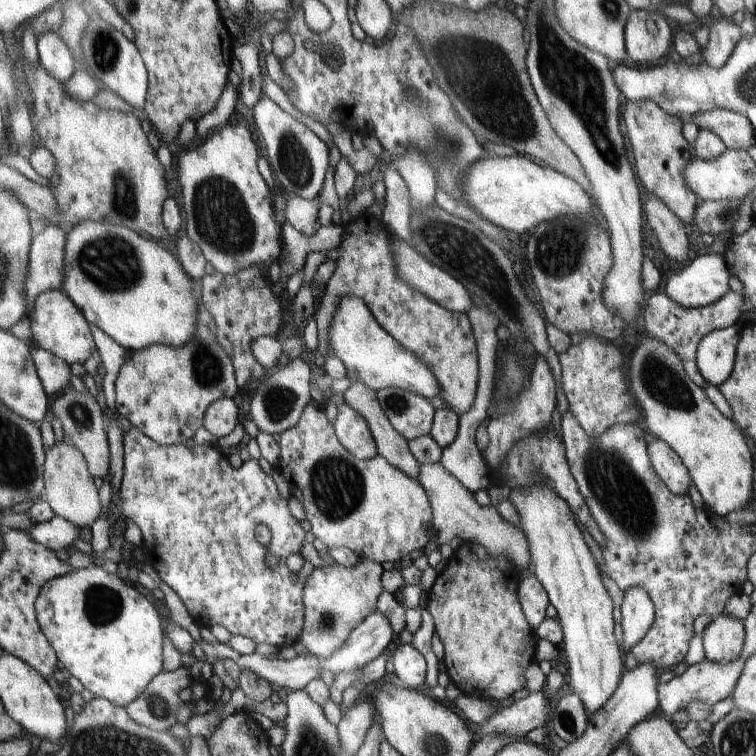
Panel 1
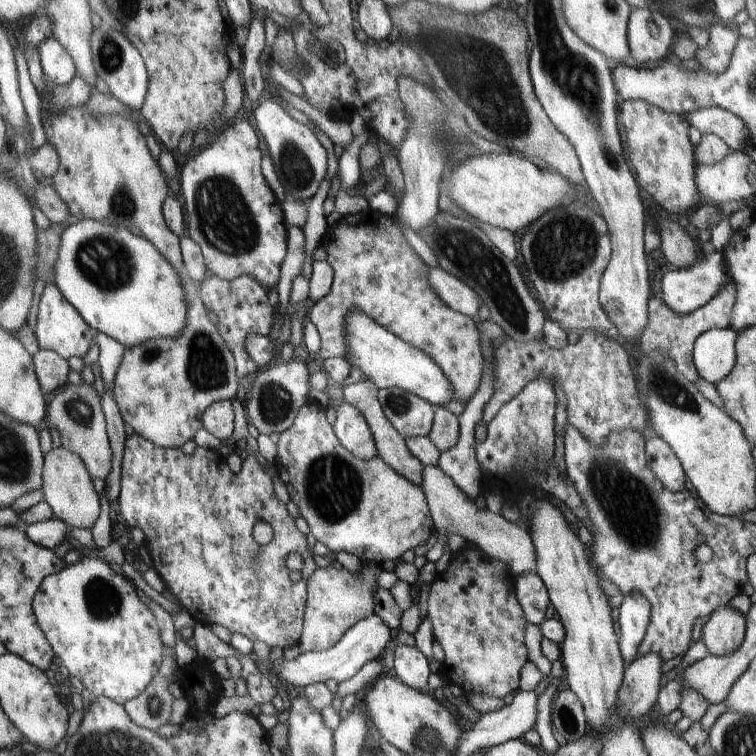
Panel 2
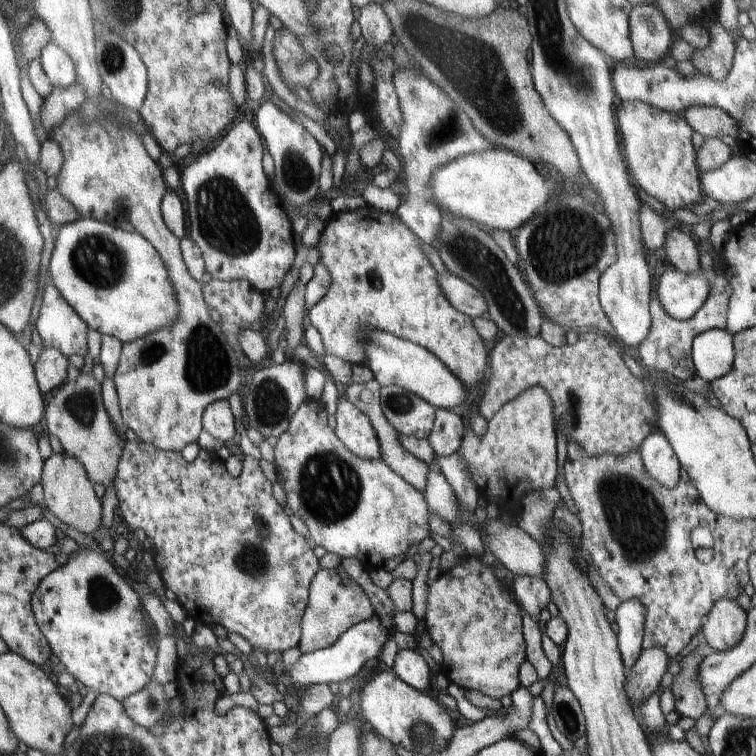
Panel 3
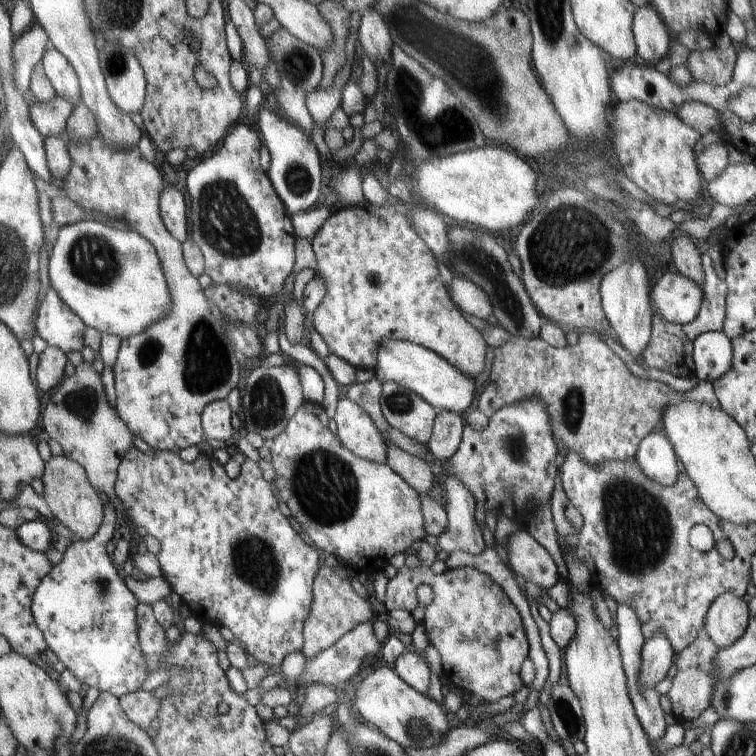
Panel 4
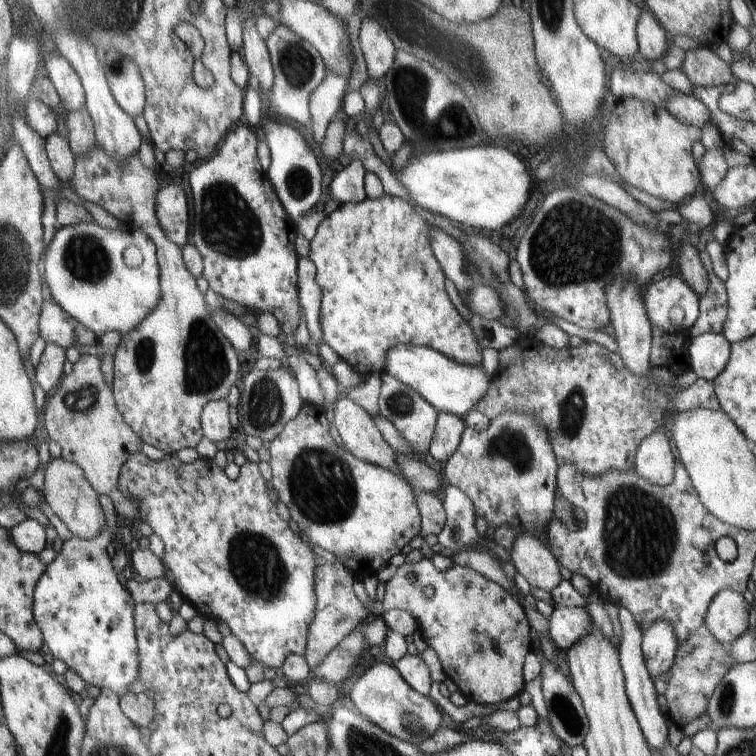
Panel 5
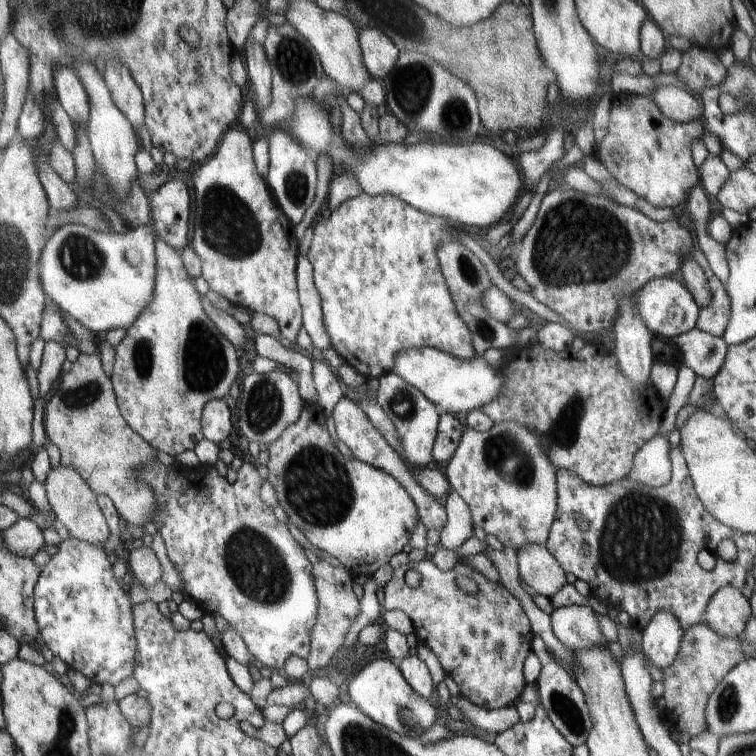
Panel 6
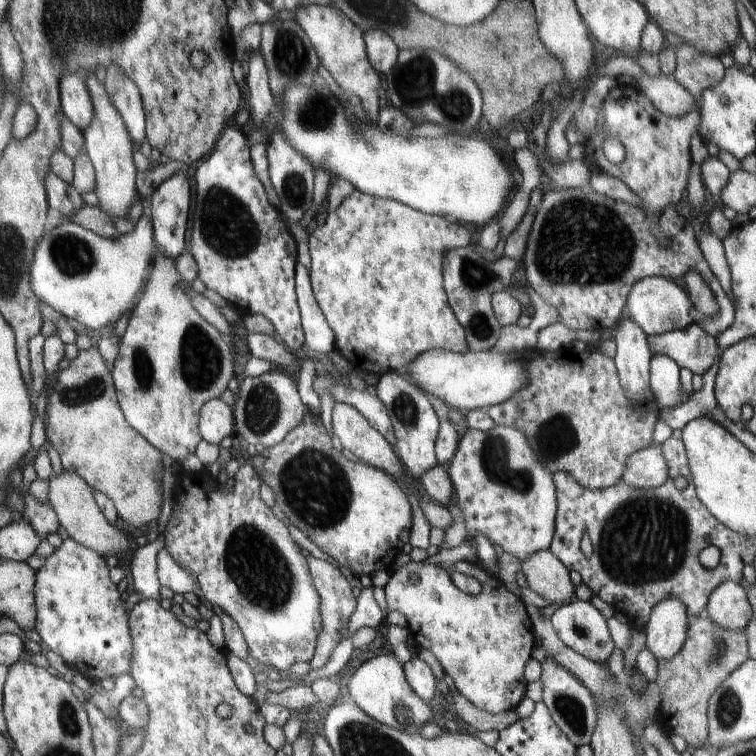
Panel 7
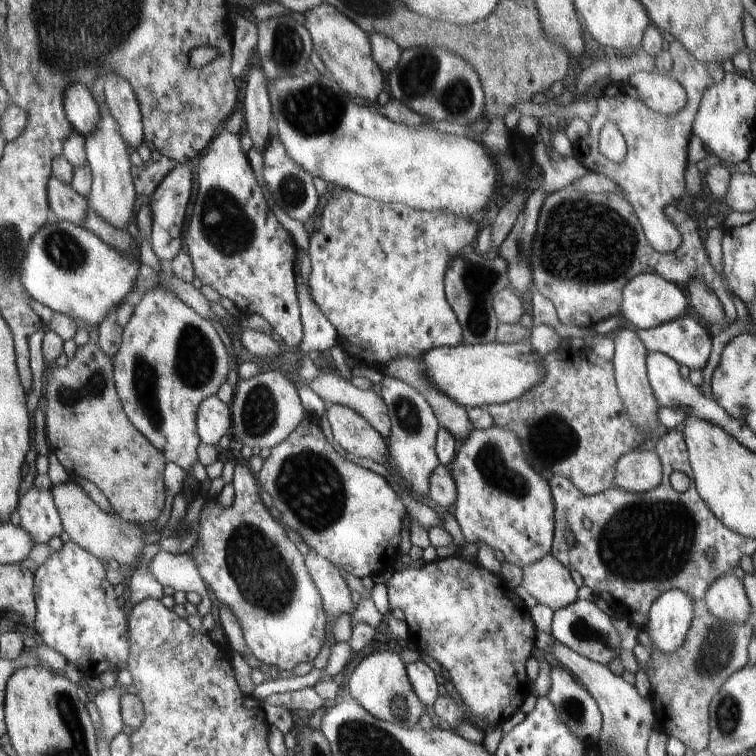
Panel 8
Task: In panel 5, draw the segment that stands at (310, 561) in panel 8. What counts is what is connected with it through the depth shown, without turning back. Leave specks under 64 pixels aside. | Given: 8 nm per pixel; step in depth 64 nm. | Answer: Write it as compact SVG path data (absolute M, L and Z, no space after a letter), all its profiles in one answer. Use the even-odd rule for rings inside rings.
M340 561L320 564L314 568L314 584L316 591L316 612L312 624L306 632L306 650L304 658L312 671L332 649L336 648L343 638L346 638L356 627L371 619L366 605L360 602L352 584L357 577Z

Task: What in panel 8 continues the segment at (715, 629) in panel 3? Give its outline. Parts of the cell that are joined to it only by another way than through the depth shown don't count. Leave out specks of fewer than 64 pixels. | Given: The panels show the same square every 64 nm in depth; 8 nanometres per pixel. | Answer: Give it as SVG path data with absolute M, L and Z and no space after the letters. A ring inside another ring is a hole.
M732 574L720 576L708 590L703 600L704 606L712 616L722 622L748 622L751 604L749 603L745 586Z

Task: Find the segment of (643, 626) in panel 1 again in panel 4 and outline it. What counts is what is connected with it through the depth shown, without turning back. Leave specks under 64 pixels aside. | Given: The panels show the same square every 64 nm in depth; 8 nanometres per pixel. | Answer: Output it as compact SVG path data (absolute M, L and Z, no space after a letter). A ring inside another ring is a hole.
M620 604L617 608L616 622L618 626L618 640L619 651L621 654L621 661L623 664L628 696L634 707L636 716L646 732L646 736L654 742L658 742L666 732L667 724L665 721L665 712L660 706L660 694L655 688L646 688L646 686L638 686L638 672L640 672L640 662L642 662L641 652L644 646L645 638L642 634L642 626L640 626L640 618L636 616L636 612L628 606L628 604Z

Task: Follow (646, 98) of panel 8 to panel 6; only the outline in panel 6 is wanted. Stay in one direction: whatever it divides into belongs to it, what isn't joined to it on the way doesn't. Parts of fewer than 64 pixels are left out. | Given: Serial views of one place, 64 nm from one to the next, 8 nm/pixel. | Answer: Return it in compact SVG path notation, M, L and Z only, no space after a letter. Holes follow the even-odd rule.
M657 86L652 99L655 105L676 122L692 122L704 116L704 106L690 91L677 86Z

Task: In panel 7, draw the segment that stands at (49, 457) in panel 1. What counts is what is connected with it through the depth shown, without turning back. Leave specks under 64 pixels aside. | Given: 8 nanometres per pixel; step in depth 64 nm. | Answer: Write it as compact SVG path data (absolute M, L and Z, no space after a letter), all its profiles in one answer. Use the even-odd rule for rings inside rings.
M62 470L62 474L58 476L52 474L47 481L49 484L48 502L56 512L60 526L76 544L82 544L102 557L130 550L130 542L126 533L118 530L116 525L110 524L96 504L92 489L80 476L74 472Z

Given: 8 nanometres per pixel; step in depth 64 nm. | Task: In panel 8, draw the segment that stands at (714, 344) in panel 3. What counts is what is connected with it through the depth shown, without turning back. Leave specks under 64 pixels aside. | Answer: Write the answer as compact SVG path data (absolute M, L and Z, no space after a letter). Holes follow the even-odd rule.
M694 313L686 314L680 320L674 318L672 322L660 324L656 328L644 330L636 328L632 324L632 326L628 326L628 330L636 331L638 338L644 342L644 346L648 351L667 354L670 358L676 360L680 366L688 366L690 370L702 370L709 360L712 350L712 338L710 338L707 325L699 320Z

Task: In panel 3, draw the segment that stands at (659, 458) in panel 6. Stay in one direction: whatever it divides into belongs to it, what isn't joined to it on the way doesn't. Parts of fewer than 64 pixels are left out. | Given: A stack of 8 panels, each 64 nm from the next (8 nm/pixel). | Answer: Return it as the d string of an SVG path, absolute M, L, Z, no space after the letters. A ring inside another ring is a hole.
M650 433L639 446L641 462L648 474L664 485L674 490L680 484L681 464L674 454L672 445L662 433Z

